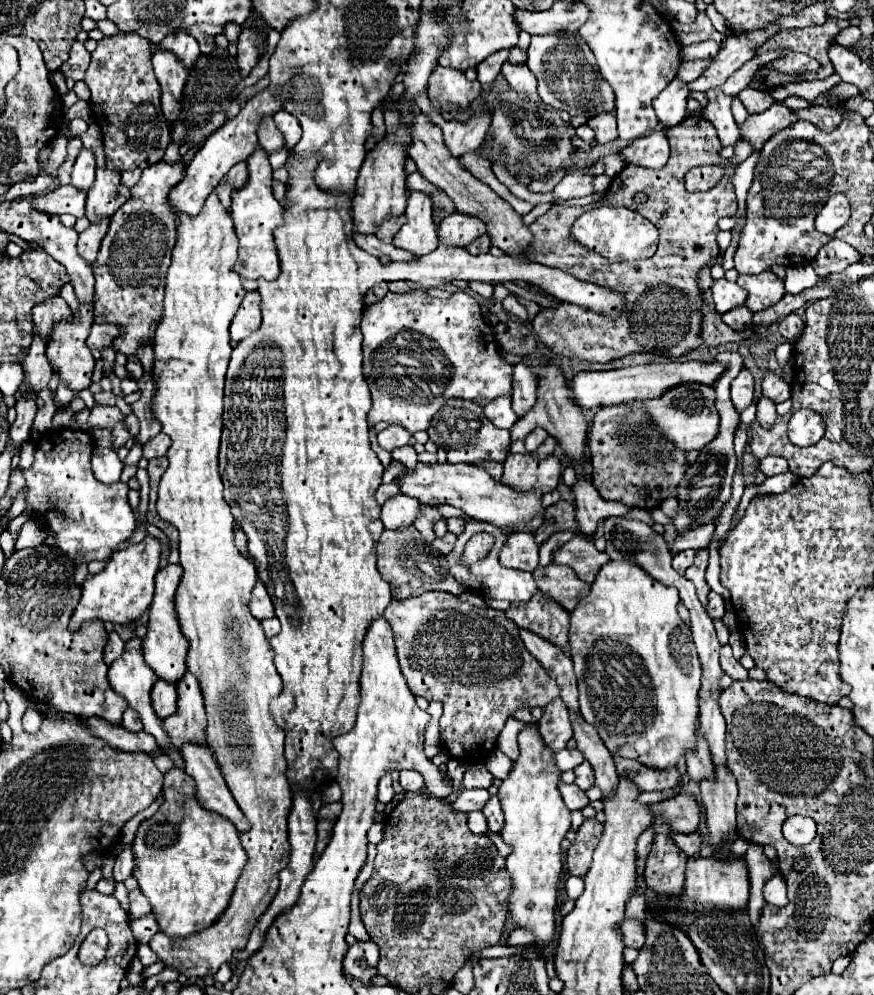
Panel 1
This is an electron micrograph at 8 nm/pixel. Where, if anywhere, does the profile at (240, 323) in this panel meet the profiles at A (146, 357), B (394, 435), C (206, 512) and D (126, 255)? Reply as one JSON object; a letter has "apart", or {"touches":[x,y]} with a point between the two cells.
{"A":"apart","B":"apart","C":{"touches":[234,315]},"D":"apart"}

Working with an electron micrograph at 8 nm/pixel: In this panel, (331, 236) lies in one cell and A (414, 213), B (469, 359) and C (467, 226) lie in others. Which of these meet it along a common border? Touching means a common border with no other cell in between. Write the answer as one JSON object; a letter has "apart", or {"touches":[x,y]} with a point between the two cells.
{"A":{"touches":[430,252]},"B":{"touches":[362,366]},"C":{"touches":[451,244]}}

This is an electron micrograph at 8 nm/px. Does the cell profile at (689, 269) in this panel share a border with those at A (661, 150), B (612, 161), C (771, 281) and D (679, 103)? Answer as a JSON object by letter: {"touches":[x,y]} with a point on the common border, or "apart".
{"A":{"touches":[668,156]},"B":{"touches":[620,171]},"C":"apart","D":{"touches":[675,126]}}

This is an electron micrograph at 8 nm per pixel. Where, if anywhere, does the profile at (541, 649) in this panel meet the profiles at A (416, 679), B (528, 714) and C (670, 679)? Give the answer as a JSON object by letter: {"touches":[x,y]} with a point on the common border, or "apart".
{"A":{"touches":[539,662]},"B":"apart","C":{"touches":[577,686]}}

